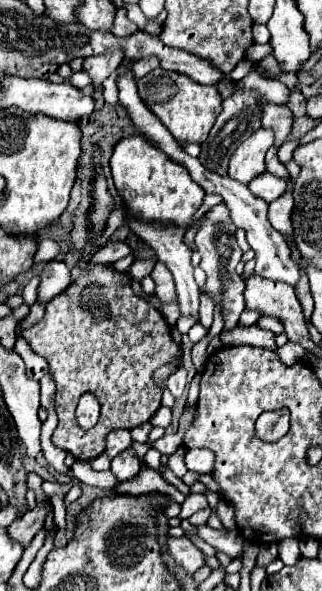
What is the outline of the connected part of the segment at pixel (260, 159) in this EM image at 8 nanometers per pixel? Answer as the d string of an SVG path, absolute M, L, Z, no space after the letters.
M260 127L258 131L254 131L234 151L234 155L230 159L230 167L228 167L228 177L248 185L254 177L264 173L266 171L264 157L266 157L266 151L272 147L272 143L274 143L272 129Z

